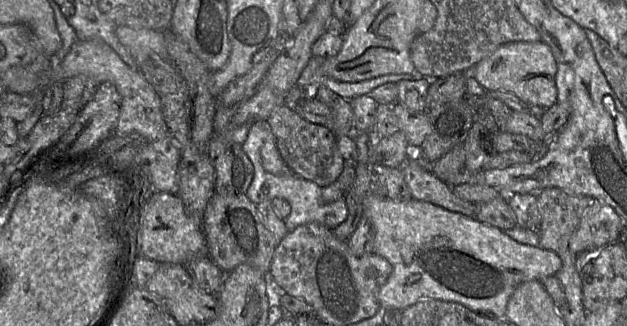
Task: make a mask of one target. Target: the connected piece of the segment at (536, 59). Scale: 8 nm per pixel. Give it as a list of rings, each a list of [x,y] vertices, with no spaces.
[[[543,41],[504,44],[477,63],[470,72],[485,91],[513,93],[523,102],[541,110],[558,102],[555,81],[557,64],[550,46]]]

